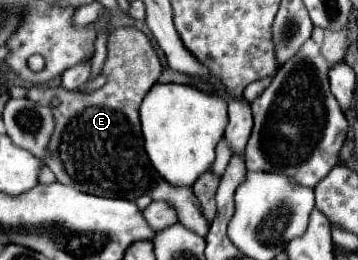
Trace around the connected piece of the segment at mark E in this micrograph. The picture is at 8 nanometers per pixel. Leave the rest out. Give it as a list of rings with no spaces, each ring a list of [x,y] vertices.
[[[133,26],[111,30],[107,36],[107,60],[101,74],[107,82],[91,94],[67,92],[63,86],[49,88],[45,84],[29,88],[27,98],[39,100],[39,104],[55,102],[55,132],[47,148],[45,164],[51,168],[57,182],[87,194],[125,200],[137,200],[147,194],[151,200],[171,204],[181,224],[205,238],[209,224],[201,214],[199,200],[191,192],[191,186],[173,188],[173,184],[167,184],[167,180],[151,168],[143,148],[139,104],[161,76],[161,62],[149,38]]]

